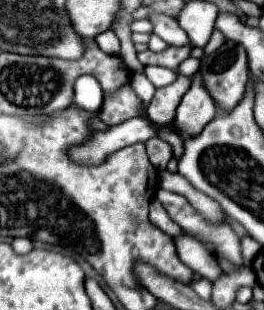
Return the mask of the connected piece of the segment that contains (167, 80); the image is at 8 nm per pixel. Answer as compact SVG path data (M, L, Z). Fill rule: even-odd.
M147 66L144 74L156 88L171 84L177 77L172 70L160 66Z

